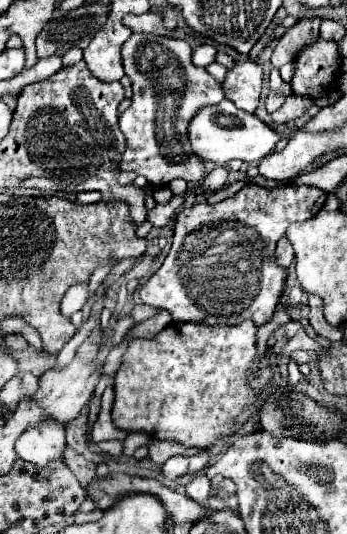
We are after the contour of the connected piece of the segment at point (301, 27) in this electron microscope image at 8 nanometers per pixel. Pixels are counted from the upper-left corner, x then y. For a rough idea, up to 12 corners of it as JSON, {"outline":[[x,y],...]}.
{"outline":[[319,18],[299,20],[273,50],[281,68],[319,38]]}

